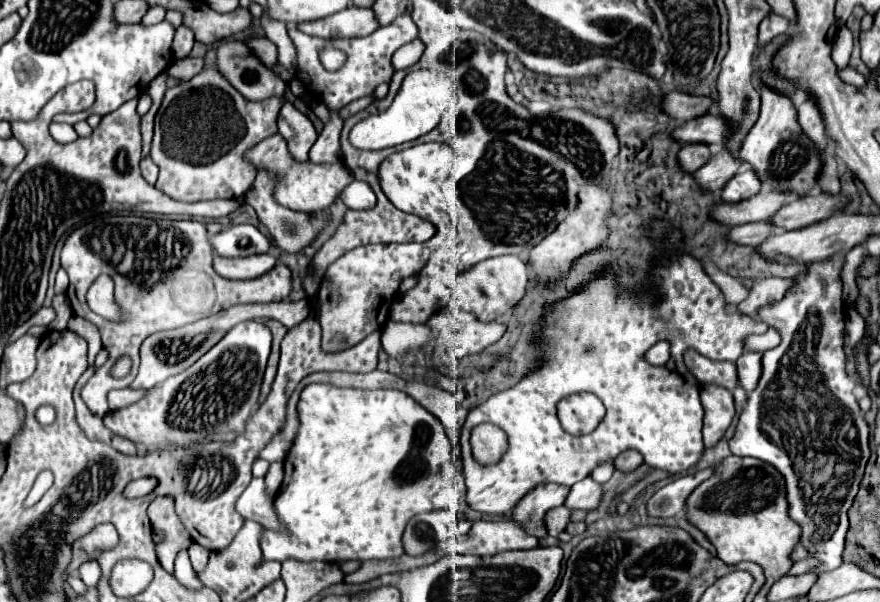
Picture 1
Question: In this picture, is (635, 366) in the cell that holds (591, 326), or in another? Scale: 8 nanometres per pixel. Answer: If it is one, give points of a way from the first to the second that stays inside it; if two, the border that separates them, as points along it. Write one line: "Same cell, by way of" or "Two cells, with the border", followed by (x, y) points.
Same cell, by way of (604, 356)

